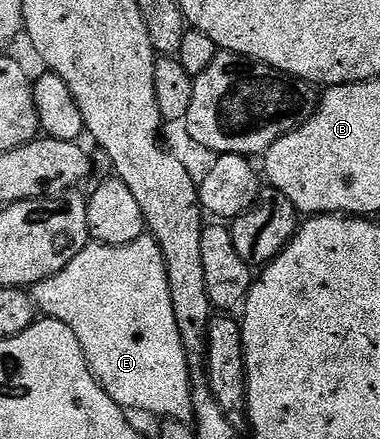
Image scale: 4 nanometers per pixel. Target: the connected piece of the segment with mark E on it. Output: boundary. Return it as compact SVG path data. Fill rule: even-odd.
M144 236L124 246L89 244L57 276L49 276L49 280L41 280L33 287L33 301L40 315L56 318L73 328L73 336L81 340L91 374L124 411L140 410L143 414L156 414L159 420L185 423L194 419L191 372L187 368L181 332L177 332L165 260L154 238Z

